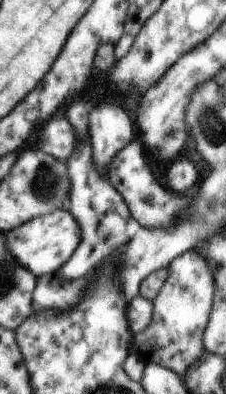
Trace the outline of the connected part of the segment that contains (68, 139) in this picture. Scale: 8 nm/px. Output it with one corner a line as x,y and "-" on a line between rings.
51,118
39,132
39,148
61,161
66,161
77,148
75,128
67,122
67,118

